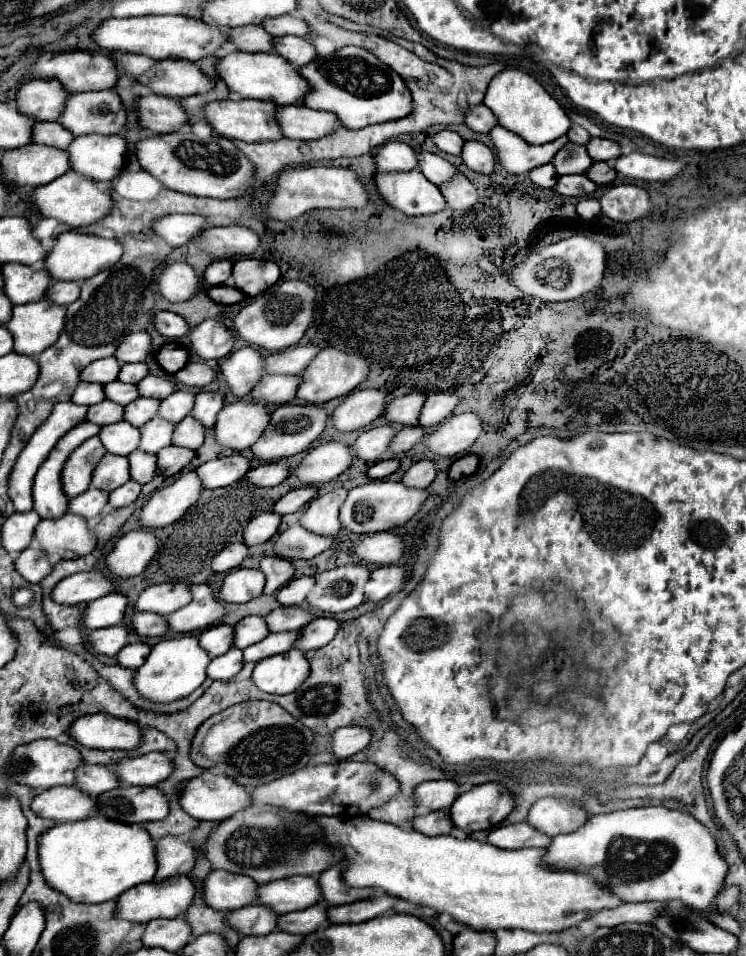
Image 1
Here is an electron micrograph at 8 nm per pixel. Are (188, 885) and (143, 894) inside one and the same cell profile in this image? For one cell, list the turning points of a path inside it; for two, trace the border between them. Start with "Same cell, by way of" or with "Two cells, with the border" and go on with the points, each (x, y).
Same cell, by way of (165, 898)

